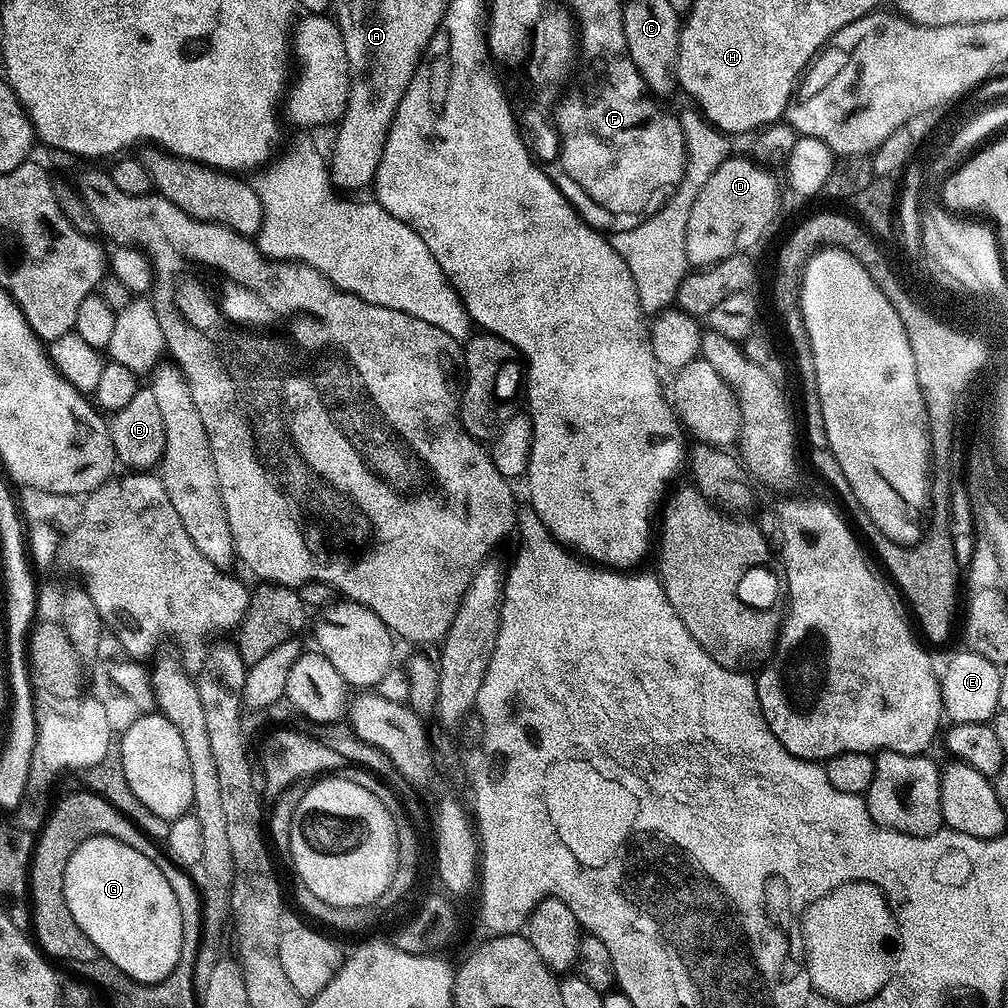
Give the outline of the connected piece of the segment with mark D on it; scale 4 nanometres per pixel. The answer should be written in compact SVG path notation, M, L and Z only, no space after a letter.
M732 154L710 174L694 202L686 227L689 265L717 264L759 242L760 235L776 216L776 180L768 172L771 171L755 159Z

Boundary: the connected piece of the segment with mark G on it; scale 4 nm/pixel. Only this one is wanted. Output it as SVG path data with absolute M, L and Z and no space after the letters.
M91 836L74 850L74 854L70 854L64 864L64 893L66 906L70 906L70 914L74 914L74 922L82 926L93 949L118 966L129 979L160 984L176 969L182 954L182 914L178 910L178 901L174 899L174 890L170 890L170 882L166 882L162 870L158 870L146 854L109 836Z

